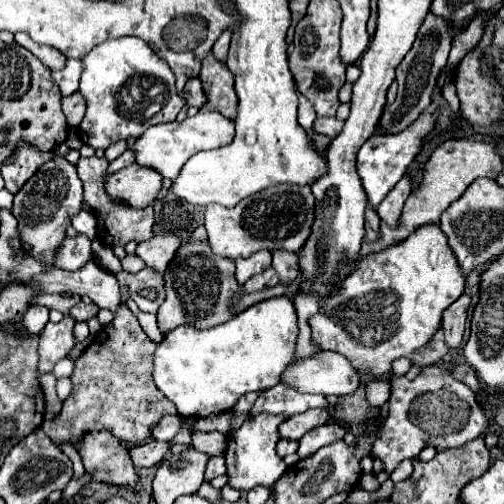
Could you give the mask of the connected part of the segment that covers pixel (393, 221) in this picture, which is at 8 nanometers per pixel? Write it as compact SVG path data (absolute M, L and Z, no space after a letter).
M404 176L390 192L388 196L380 202L380 206L376 208L380 220L384 220L388 226L398 226L398 218L400 218L400 212L402 212L402 206L408 198L412 190L412 176Z

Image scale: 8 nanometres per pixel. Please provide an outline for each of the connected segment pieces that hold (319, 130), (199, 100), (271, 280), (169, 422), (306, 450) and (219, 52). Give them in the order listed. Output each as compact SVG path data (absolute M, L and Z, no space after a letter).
M316 118L316 120L314 120L312 130L314 130L316 134L324 134L324 136L336 138L336 136L340 134L342 126L344 126L344 122L342 122L342 120L336 120L336 118L324 118L324 120Z
M190 78L190 80L186 82L184 92L186 92L186 104L188 104L188 106L202 108L202 106L208 102L206 96L204 96L204 90L202 90L202 82L200 82L198 78Z
M268 268L268 270L252 276L252 278L244 284L244 290L246 290L246 292L256 292L256 290L262 290L262 288L270 288L270 286L276 286L278 280L280 280L278 274L276 274L272 268Z
M164 416L156 430L154 430L154 438L160 438L160 440L172 440L172 436L180 430L180 418L178 416Z
M338 424L314 428L314 430L310 430L308 434L302 436L300 448L298 448L298 456L300 456L300 458L308 458L308 456L312 456L316 450L320 450L322 446L326 446L326 444L330 444L330 442L342 440L345 433L346 429Z
M224 30L224 32L220 34L220 38L216 40L214 48L212 48L214 56L216 56L218 60L222 60L222 62L226 62L226 52L228 52L228 46L230 46L230 36L232 36L232 32L230 32L230 30Z

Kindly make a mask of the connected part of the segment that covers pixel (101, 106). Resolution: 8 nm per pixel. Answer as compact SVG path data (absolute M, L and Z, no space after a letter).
M140 38L106 40L104 44L96 46L92 52L88 52L88 56L82 58L82 64L84 64L84 72L80 76L78 92L84 96L84 100L88 104L88 110L86 110L86 116L84 116L82 124L78 126L78 136L82 138L84 144L88 144L96 150L98 148L106 150L110 144L114 144L118 140L128 140L130 136L140 138L142 132L146 132L150 126L176 120L178 112L184 106L180 96L176 94L174 72Z

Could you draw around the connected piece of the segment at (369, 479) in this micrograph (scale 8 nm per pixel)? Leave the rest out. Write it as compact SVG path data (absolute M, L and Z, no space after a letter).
M363 473L359 483L358 483L358 488L368 491L368 492L372 492L377 490L380 487L380 483L378 482L376 476L372 473L372 474L368 474L368 473Z

